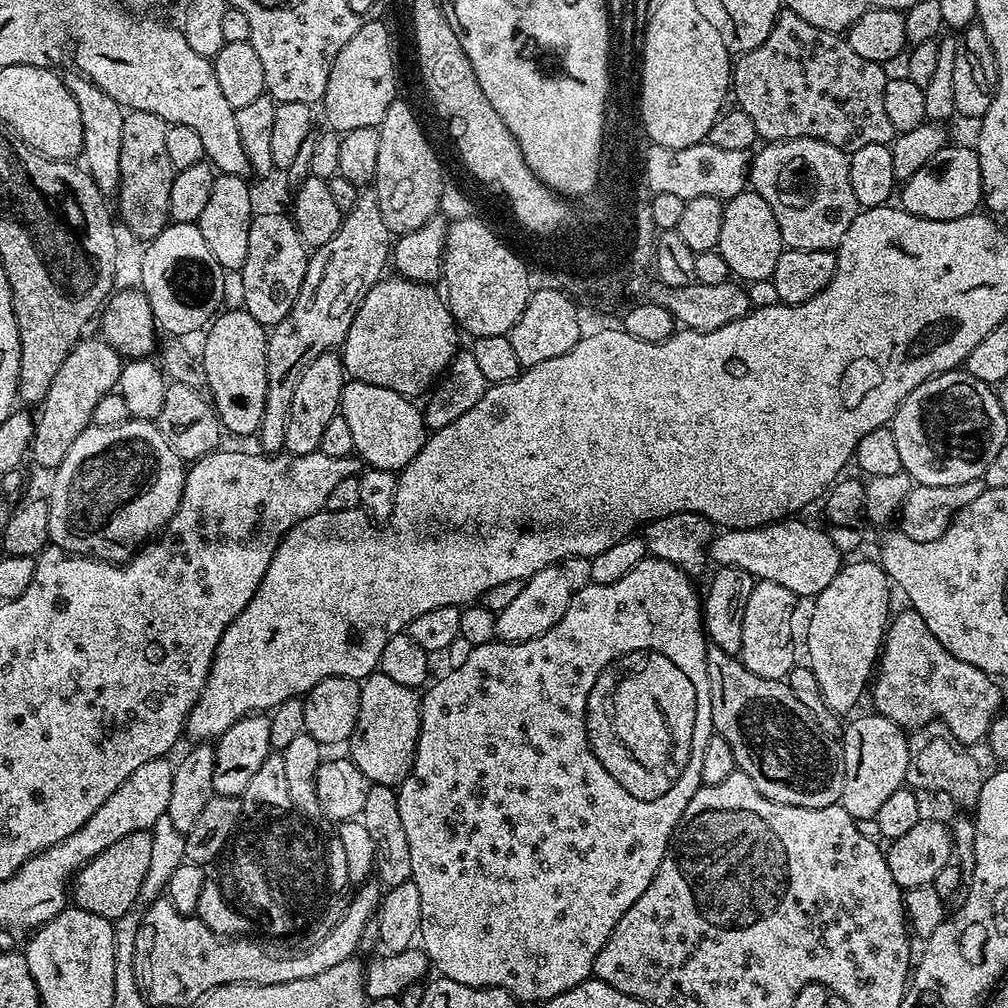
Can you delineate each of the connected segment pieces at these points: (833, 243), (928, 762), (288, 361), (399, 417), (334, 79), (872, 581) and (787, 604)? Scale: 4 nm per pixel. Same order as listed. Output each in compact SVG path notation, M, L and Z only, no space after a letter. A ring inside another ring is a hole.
M805 136L797 140L768 142L763 147L764 149L757 156L751 157L748 179L751 191L766 198L766 206L770 206L770 210L774 210L774 218L778 222L778 230L782 234L785 249L831 252L839 248L842 234L846 234L846 230L850 230L850 222L854 222L858 211L854 189L850 187L849 153L821 140Z
M939 722L923 724L915 729L908 736L908 749L910 762L906 762L905 785L920 794L950 794L960 810L975 809L978 794L982 794L982 786L986 786L986 778L998 770L994 750L990 750L987 742L960 744L952 739L952 731Z
M364 190L359 193L357 202L351 211L343 213L338 234L330 238L321 248L309 255L306 278L302 282L302 290L298 290L298 298L294 298L294 306L290 306L290 314L282 318L268 332L268 349L266 350L266 410L262 414L262 422L258 433L259 451L264 454L280 454L284 452L286 442L286 422L292 420L292 403L294 390L298 386L298 378L306 374L306 366L314 362L322 354L339 349L348 337L350 322L354 322L354 314L358 314L358 306L370 294L370 290L385 275L384 267L389 267L393 233L388 231L386 218L382 218L382 210L378 206L375 191Z
M349 379L345 383L340 395L339 415L344 416L346 423L350 426L350 434L354 438L354 446L356 447L355 455L368 468L399 473L415 458L418 450L422 450L426 439L424 413L419 407L415 408L412 404L415 403L409 397L398 394L394 390L386 390L386 386L370 386L370 382L354 379Z
M383 19L366 22L338 50L334 66L330 70L330 82L326 82L326 94L322 101L327 127L341 134L350 130L362 130L362 126L379 128L386 110L390 110L396 92L396 56L392 53L392 32Z
M875 559L856 560L841 566L830 586L811 601L806 663L818 678L818 690L822 690L822 698L832 712L845 714L863 696L865 699L890 623L888 588L890 581L880 563Z
M755 581L750 590L750 598L746 598L746 614L742 618L742 646L738 659L744 663L750 674L758 674L762 678L784 680L788 671L797 663L796 644L792 641L792 615L796 612L798 597L786 586L778 586L778 582Z

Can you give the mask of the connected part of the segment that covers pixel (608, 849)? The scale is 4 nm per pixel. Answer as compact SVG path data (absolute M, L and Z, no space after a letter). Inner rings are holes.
M646 558L638 562L638 566L630 570L630 574L618 578L618 582L590 583L584 589L573 591L564 617L541 636L517 644L493 642L475 645L469 651L472 653L457 668L450 669L436 685L433 683L423 693L414 766L408 777L399 784L396 801L402 826L406 829L406 842L410 842L411 881L418 886L418 895L422 897L418 940L422 951L428 956L429 965L433 969L436 967L443 979L462 982L471 988L504 988L520 1002L543 1002L554 998L593 975L592 964L598 958L598 950L606 946L606 938L610 938L618 918L622 918L622 914L626 914L626 910L630 910L630 906L634 906L634 902L642 898L646 886L650 886L654 874L658 874L658 866L662 866L668 843L672 840L686 806L690 806L690 798L694 798L694 794L702 786L702 750L706 750L706 742L714 734L710 714L710 682L706 678L706 654L710 644L704 631L702 596L699 591L696 593L692 584L695 583L678 566L665 560ZM556 724L562 726L562 732L570 732L570 738L574 742L582 742L584 738L586 750L594 756L640 758L646 768L646 776L620 778L640 798L668 796L664 800L664 808L672 806L672 814L644 814L640 820L630 820L630 810L636 812L642 804L622 802L622 808L618 808L618 800L594 798L596 792L606 792L602 790L606 788L606 782L592 778L592 768L596 768L596 764L592 764L586 750L582 750L582 744L566 746L566 752L560 758L558 752L562 748L558 748L558 744L564 742L556 742Z

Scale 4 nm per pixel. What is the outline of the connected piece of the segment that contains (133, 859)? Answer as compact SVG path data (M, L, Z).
M151 831L126 834L126 838L114 842L114 846L102 850L102 854L98 854L89 864L81 868L70 888L70 896L75 907L113 922L133 911L140 900L146 870L150 870L151 841Z

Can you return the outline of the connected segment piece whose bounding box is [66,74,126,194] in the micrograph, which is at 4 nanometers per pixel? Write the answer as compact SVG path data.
M73 74L66 80L68 89L74 94L74 102L78 102L78 110L82 110L82 138L84 151L82 164L89 176L105 194L116 194L120 191L120 167L122 166L122 122L126 115L110 94L102 91L87 76Z

